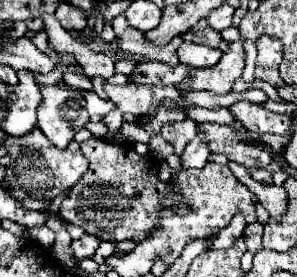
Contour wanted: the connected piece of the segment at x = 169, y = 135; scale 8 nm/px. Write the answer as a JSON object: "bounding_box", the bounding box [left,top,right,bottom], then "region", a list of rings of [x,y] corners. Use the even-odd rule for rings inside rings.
{"bounding_box":[162,118,196,158],"region":[[[186,118],[184,122],[170,122],[162,126],[162,138],[174,146],[174,154],[180,158],[180,152],[184,152],[184,144],[196,136],[196,122]]]}

